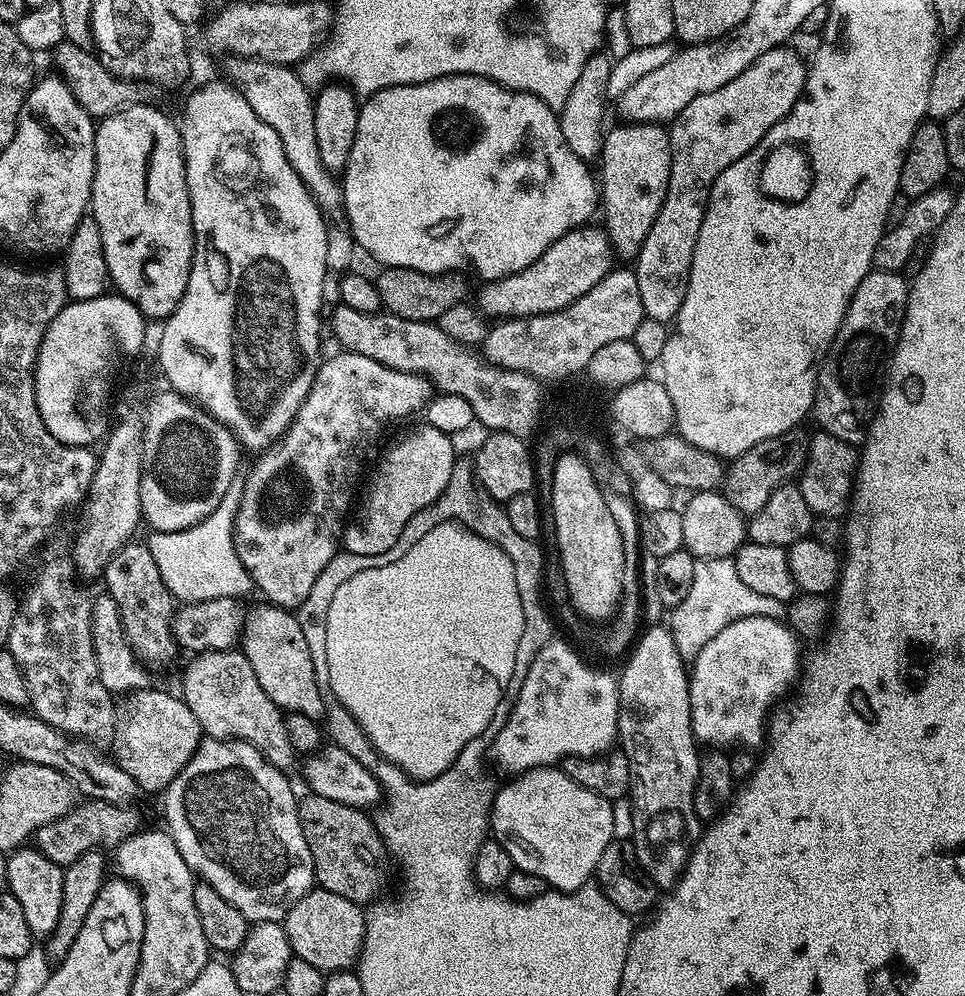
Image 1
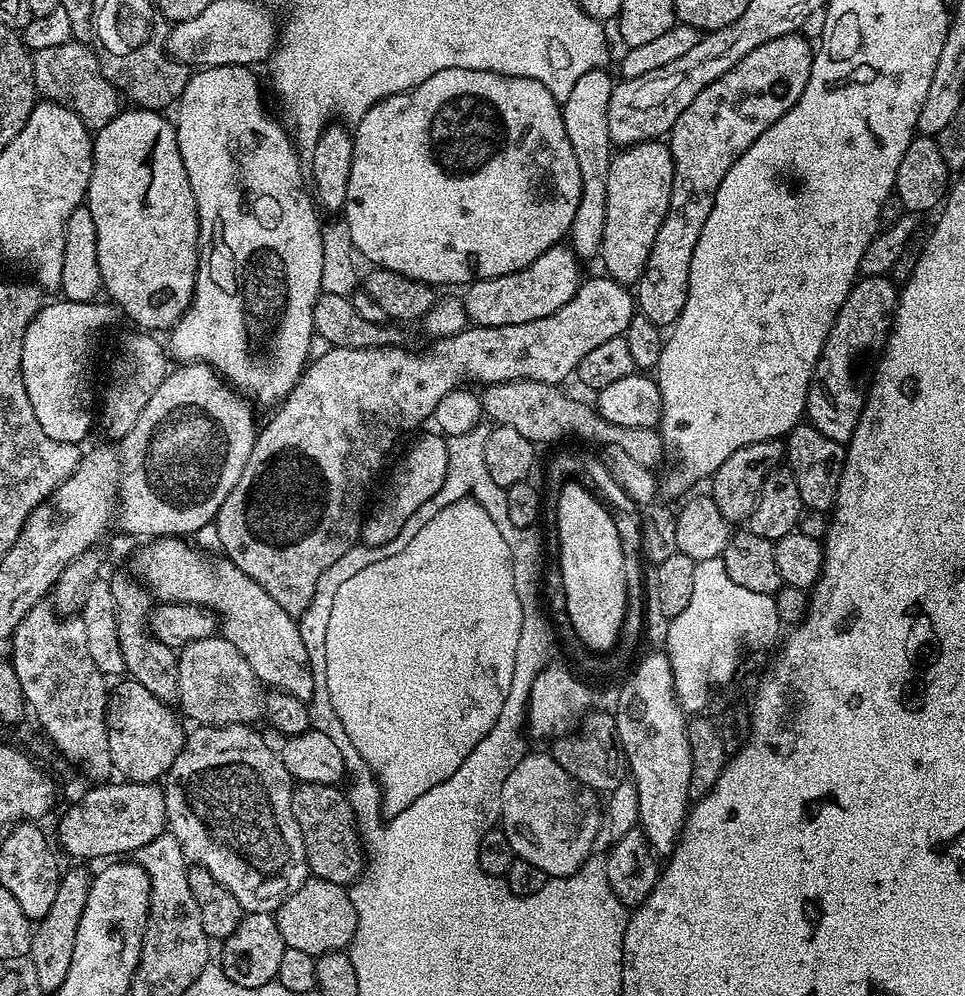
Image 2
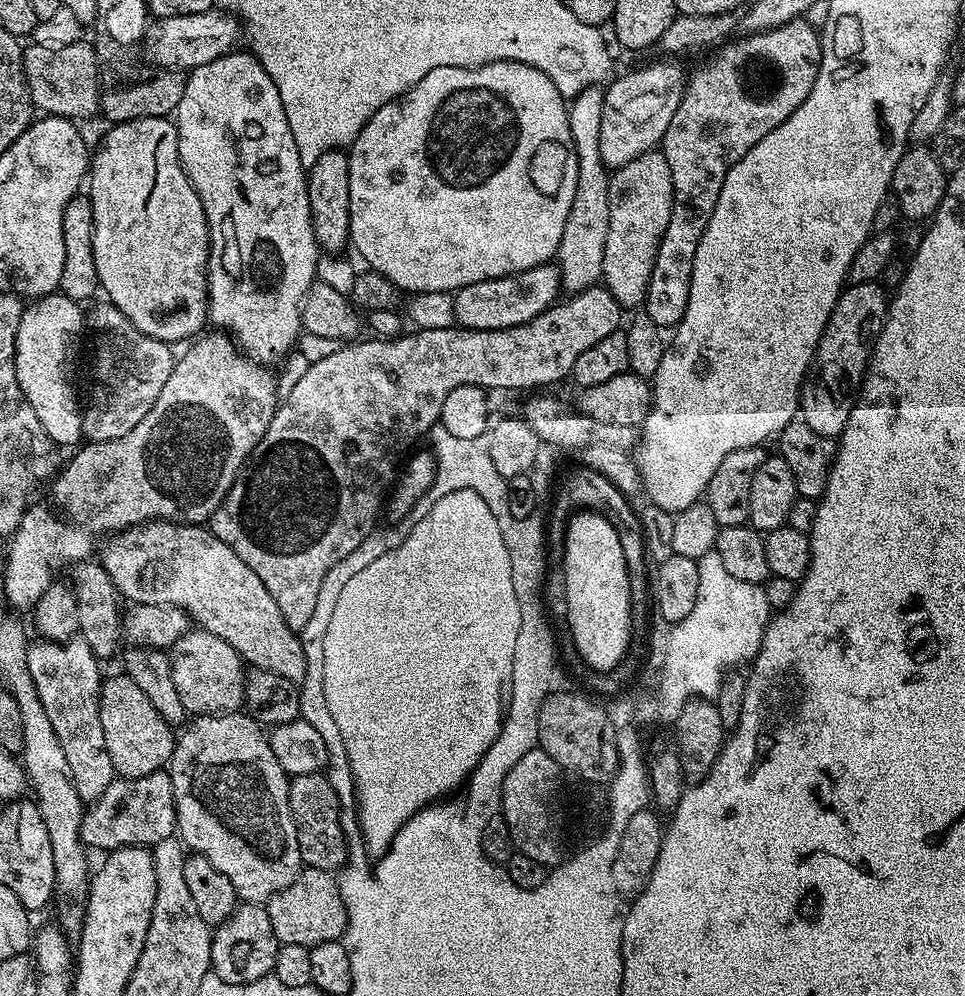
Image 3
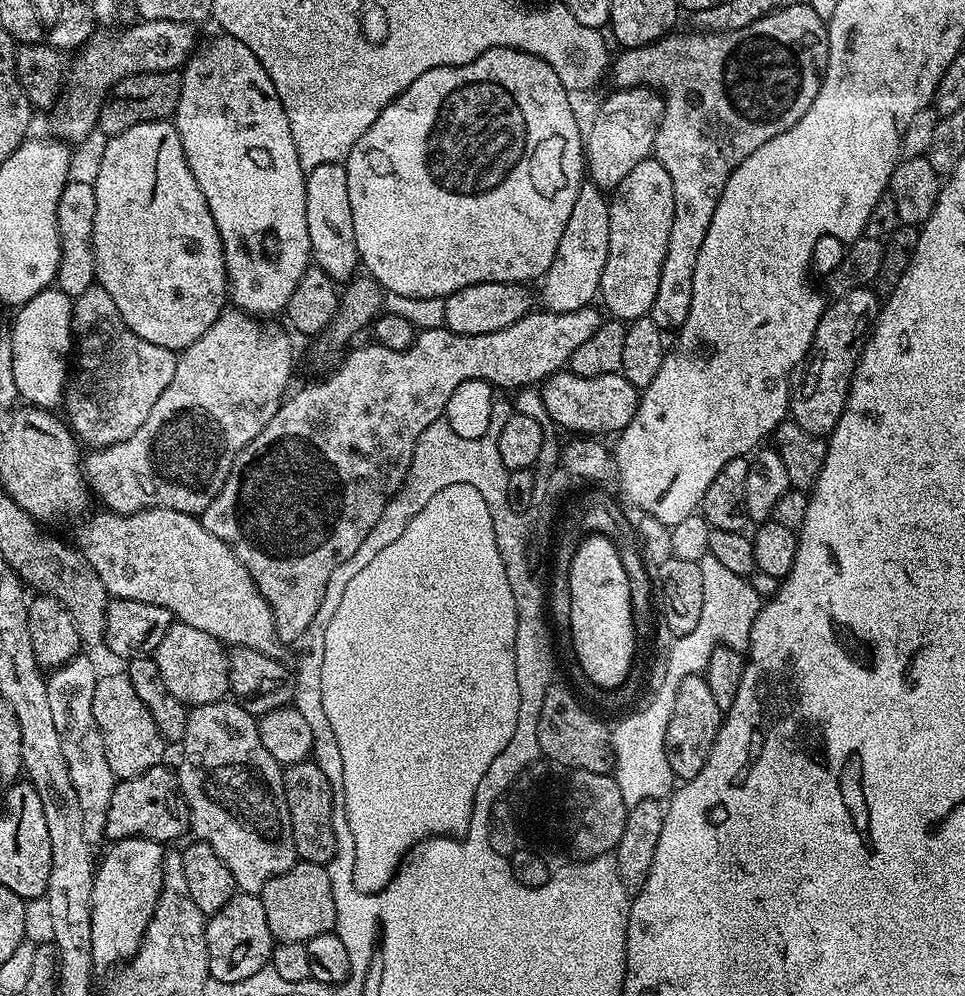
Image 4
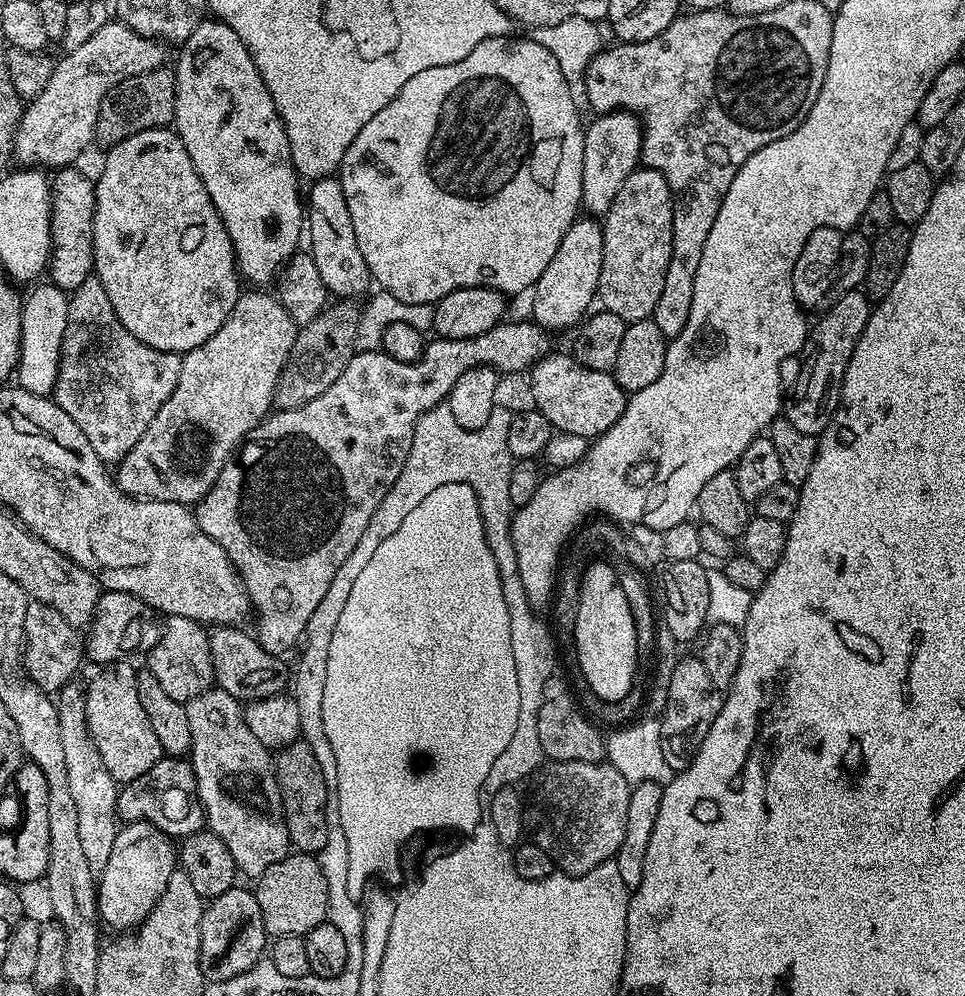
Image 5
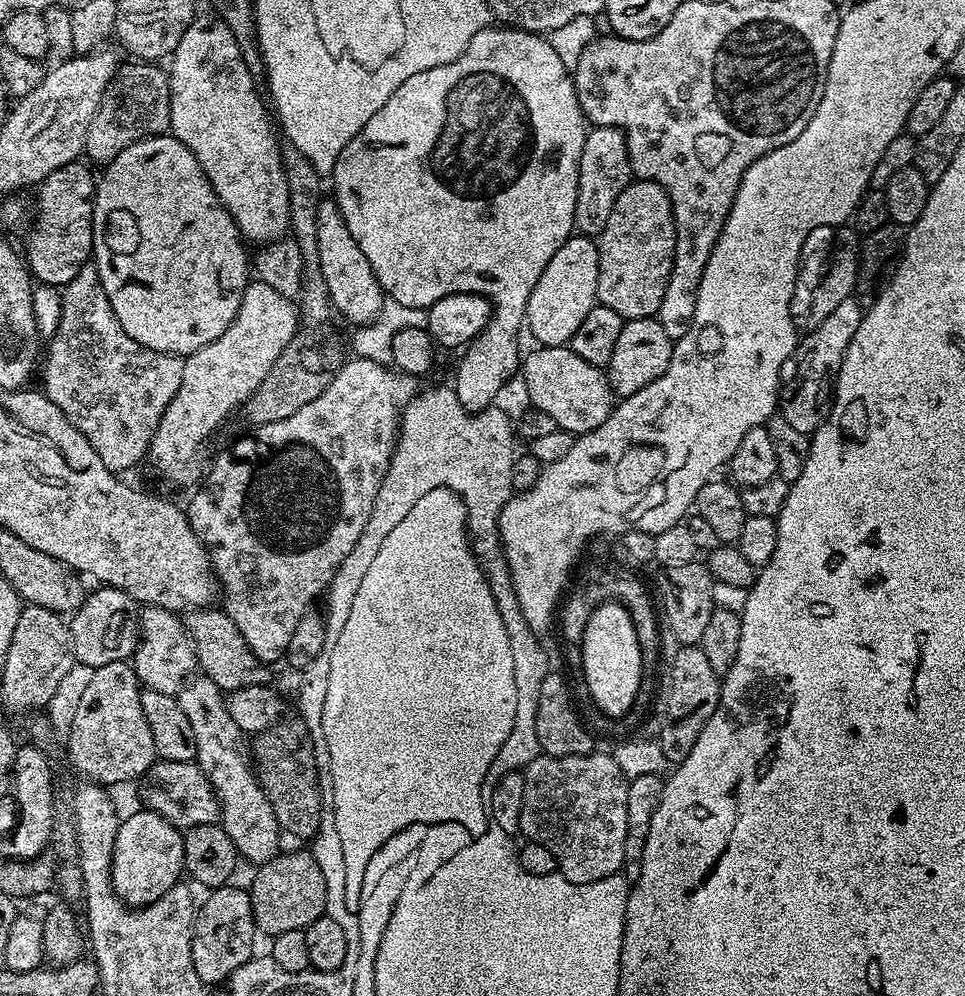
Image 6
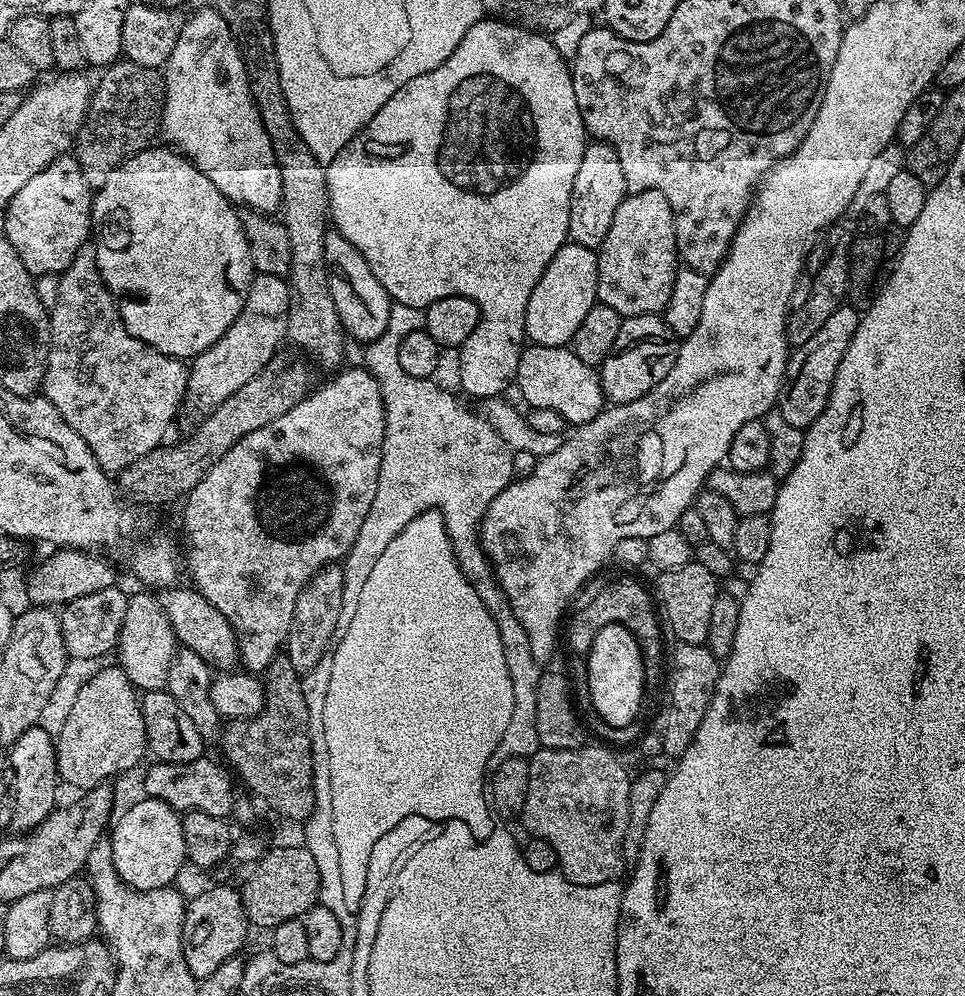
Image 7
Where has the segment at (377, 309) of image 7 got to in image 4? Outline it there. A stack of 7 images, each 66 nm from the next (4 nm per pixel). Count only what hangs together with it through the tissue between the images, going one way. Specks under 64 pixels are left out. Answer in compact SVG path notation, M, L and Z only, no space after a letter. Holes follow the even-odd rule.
M326 162L322 166L307 169L306 230L310 234L312 260L333 282L351 281L361 267L358 246L354 238L354 214L350 214L350 190L346 190L344 164Z

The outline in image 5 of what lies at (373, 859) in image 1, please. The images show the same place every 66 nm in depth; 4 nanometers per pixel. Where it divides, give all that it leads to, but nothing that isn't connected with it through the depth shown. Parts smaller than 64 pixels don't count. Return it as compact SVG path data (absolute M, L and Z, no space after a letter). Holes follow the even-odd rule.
M307 739L295 740L275 753L276 781L284 803L284 817L292 848L298 852L318 854L326 846L326 802L329 784L322 774L322 766L314 759Z

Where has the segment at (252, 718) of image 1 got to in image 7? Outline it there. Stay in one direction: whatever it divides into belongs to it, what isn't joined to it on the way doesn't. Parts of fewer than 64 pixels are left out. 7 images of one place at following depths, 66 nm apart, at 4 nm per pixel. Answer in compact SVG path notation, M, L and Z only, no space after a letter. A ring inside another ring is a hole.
M140 591L144 592L138 593L137 596L132 594L128 597L126 618L122 622L122 630L120 631L120 643L118 645L120 660L118 660L118 667L130 678L132 687L141 693L159 692L165 687L168 678L168 664L178 651L178 641L176 639L176 631L170 626L170 618L164 613L163 603L157 597L155 600L152 597L155 595L151 591Z

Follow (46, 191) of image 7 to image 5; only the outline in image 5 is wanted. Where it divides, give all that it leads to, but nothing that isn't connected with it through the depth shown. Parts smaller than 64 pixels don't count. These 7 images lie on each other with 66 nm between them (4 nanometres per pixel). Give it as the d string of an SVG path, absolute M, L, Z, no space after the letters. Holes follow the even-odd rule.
M79 167L61 168L51 177L52 185L52 254L48 258L47 275L51 283L71 293L94 272L94 214L96 185L93 177L79 172Z

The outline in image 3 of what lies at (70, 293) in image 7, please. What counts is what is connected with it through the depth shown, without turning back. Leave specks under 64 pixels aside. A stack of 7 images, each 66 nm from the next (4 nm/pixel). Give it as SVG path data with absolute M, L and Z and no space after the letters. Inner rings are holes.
M95 304L86 312L86 328L90 336L92 332L96 357L92 360L92 389L82 408L84 436L92 442L130 434L158 402L158 394L162 394L162 386L166 386L178 359L169 341L142 334L113 304Z

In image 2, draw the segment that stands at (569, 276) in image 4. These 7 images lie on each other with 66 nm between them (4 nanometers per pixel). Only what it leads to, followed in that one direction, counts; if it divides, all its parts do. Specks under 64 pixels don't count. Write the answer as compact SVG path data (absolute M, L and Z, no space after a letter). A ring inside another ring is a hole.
M601 68L586 72L576 81L568 98L561 103L563 125L570 146L574 149L582 181L582 194L579 195L568 240L573 252L582 260L593 259L597 255L604 233L607 175L614 155L609 138L609 104L614 79L608 73L607 69Z

